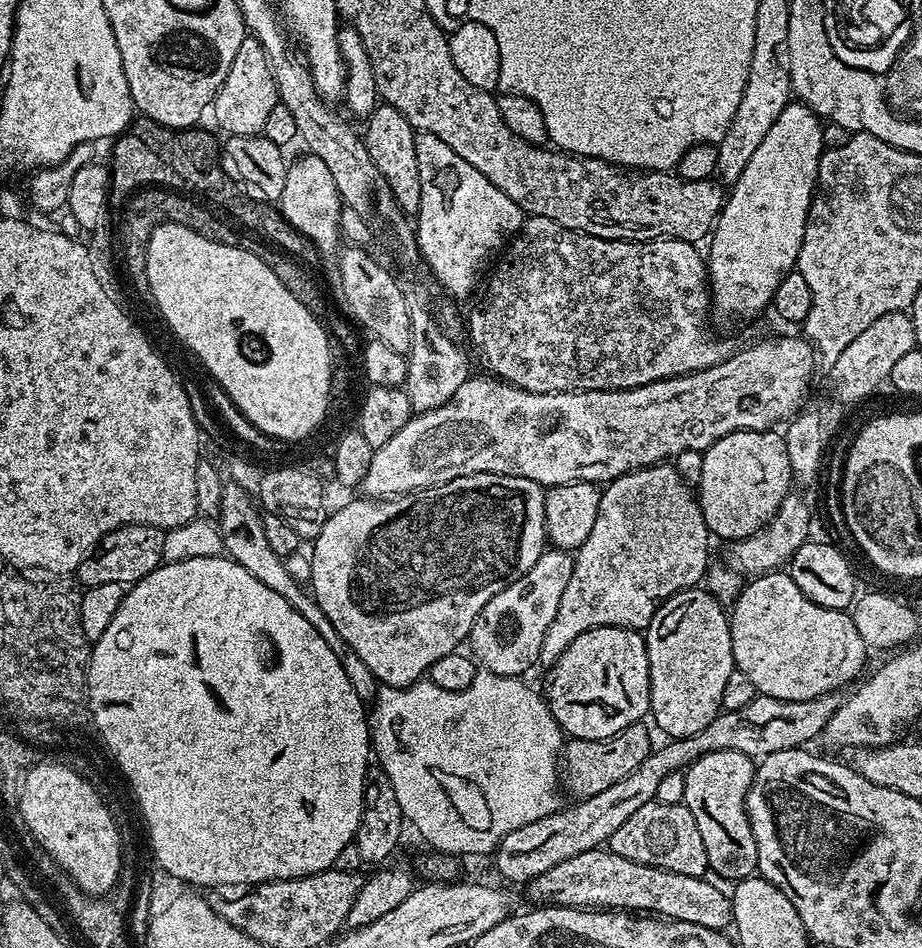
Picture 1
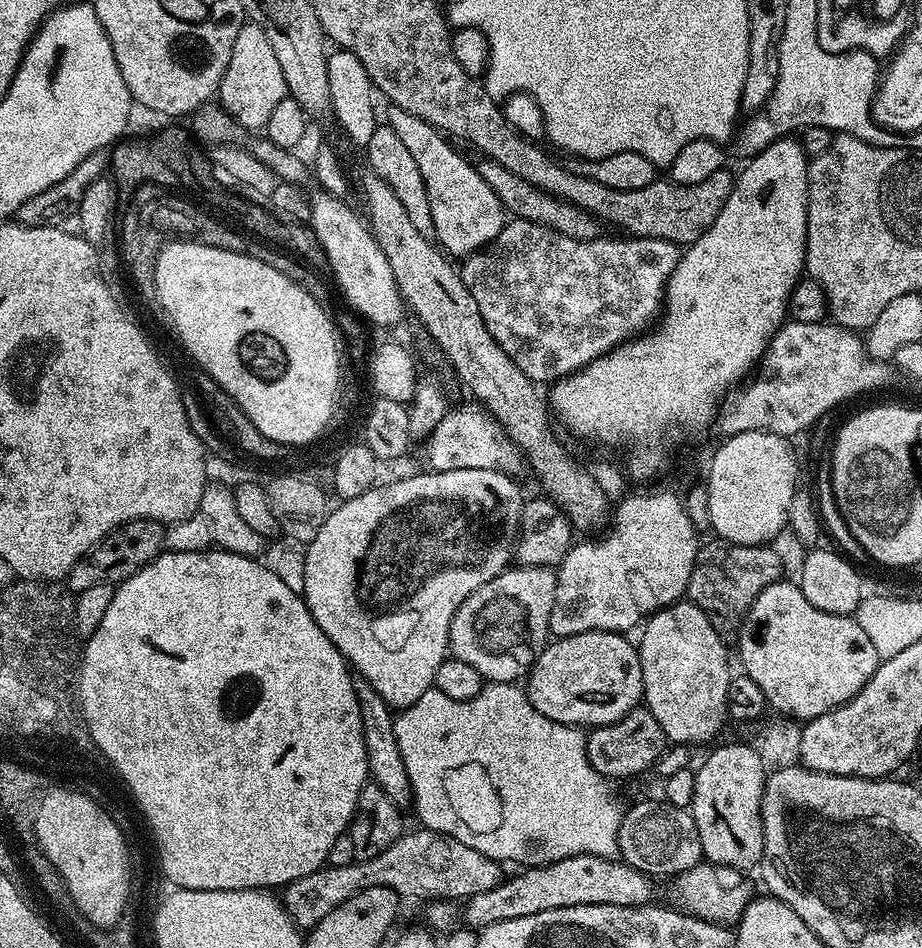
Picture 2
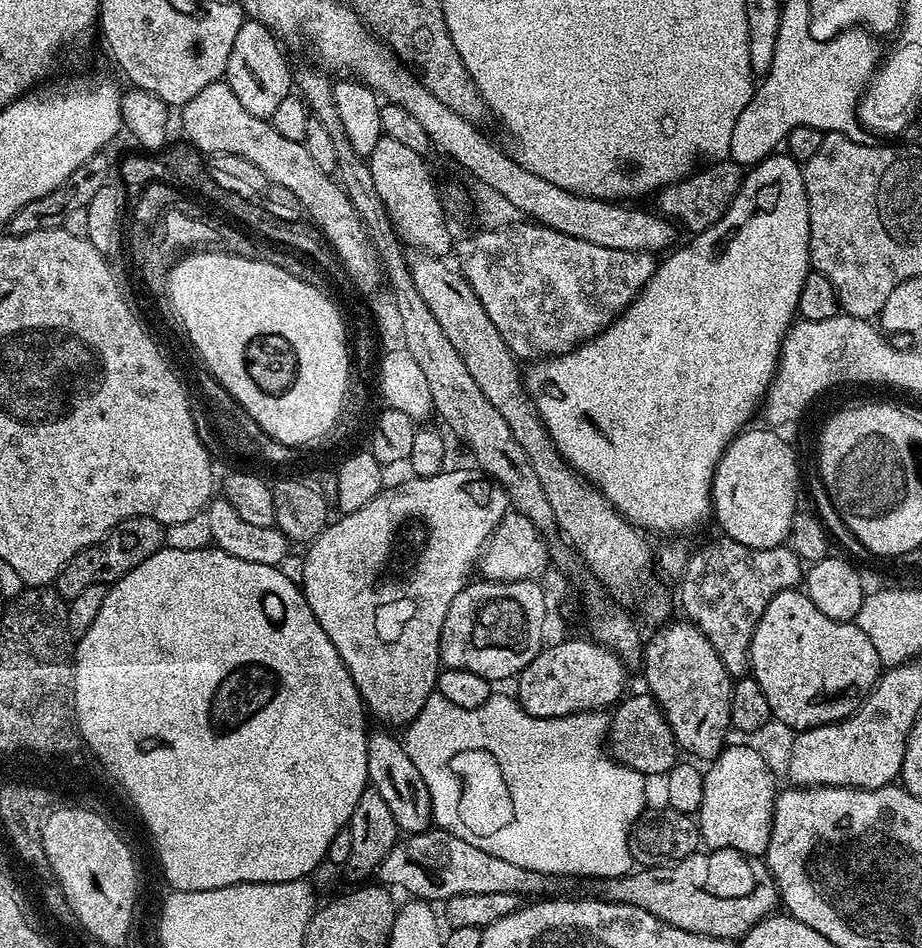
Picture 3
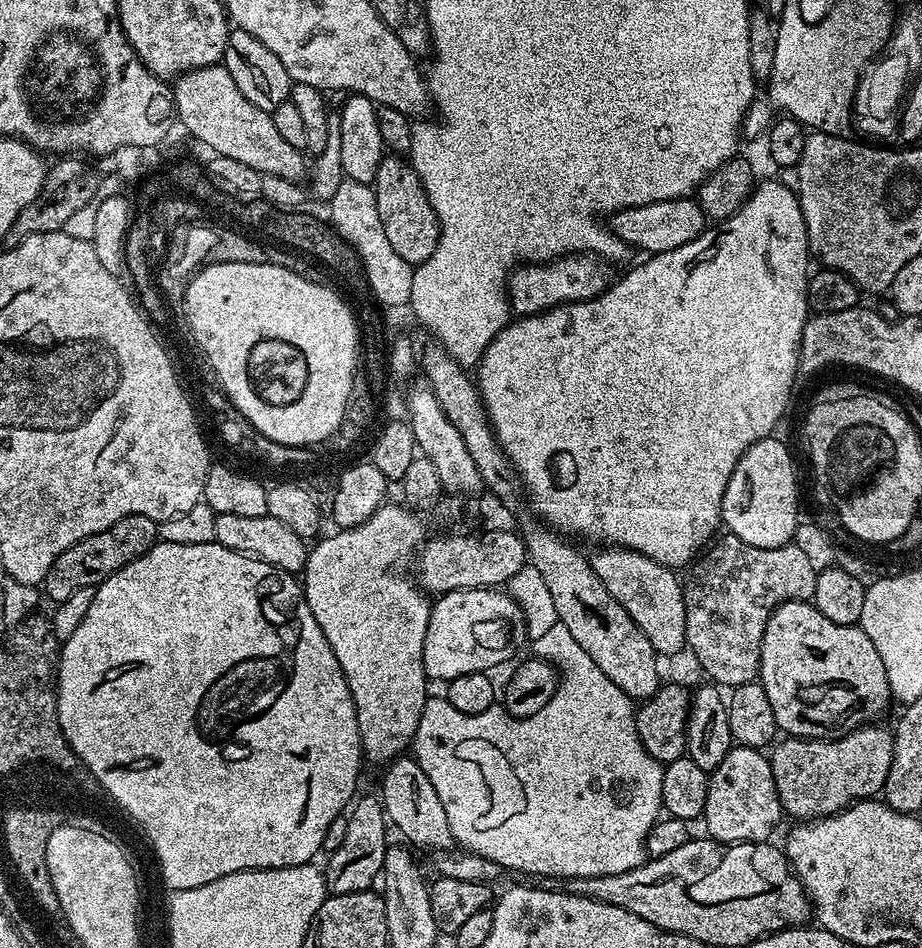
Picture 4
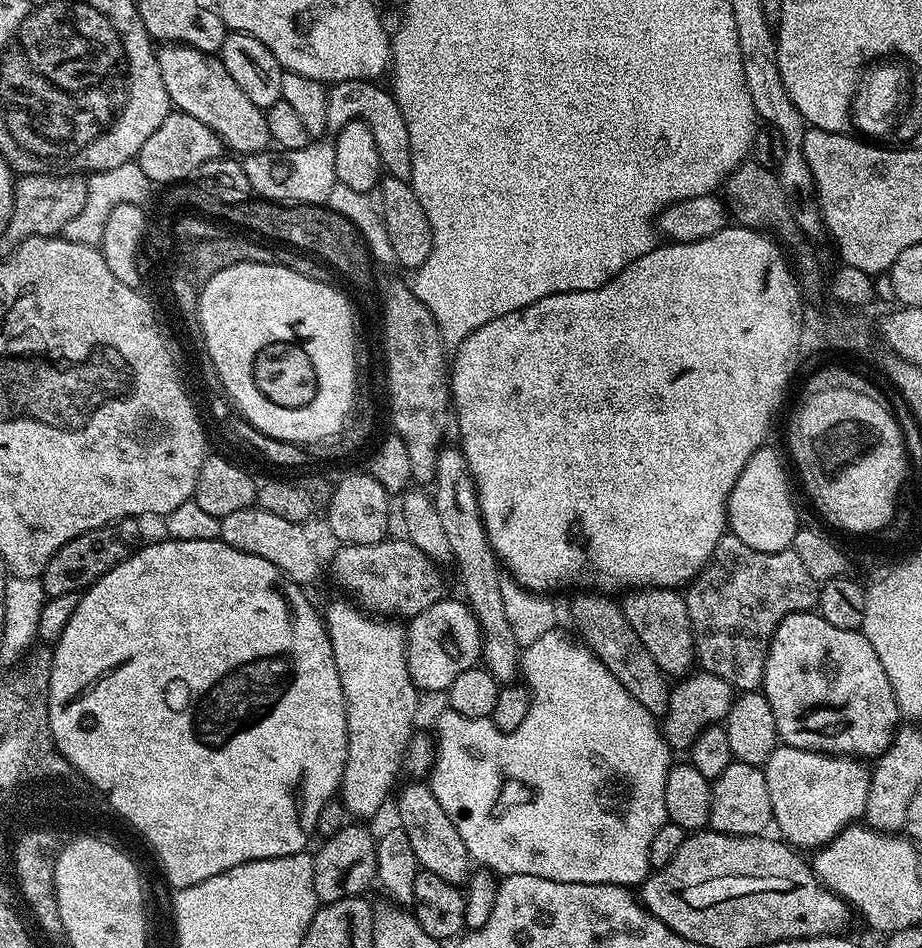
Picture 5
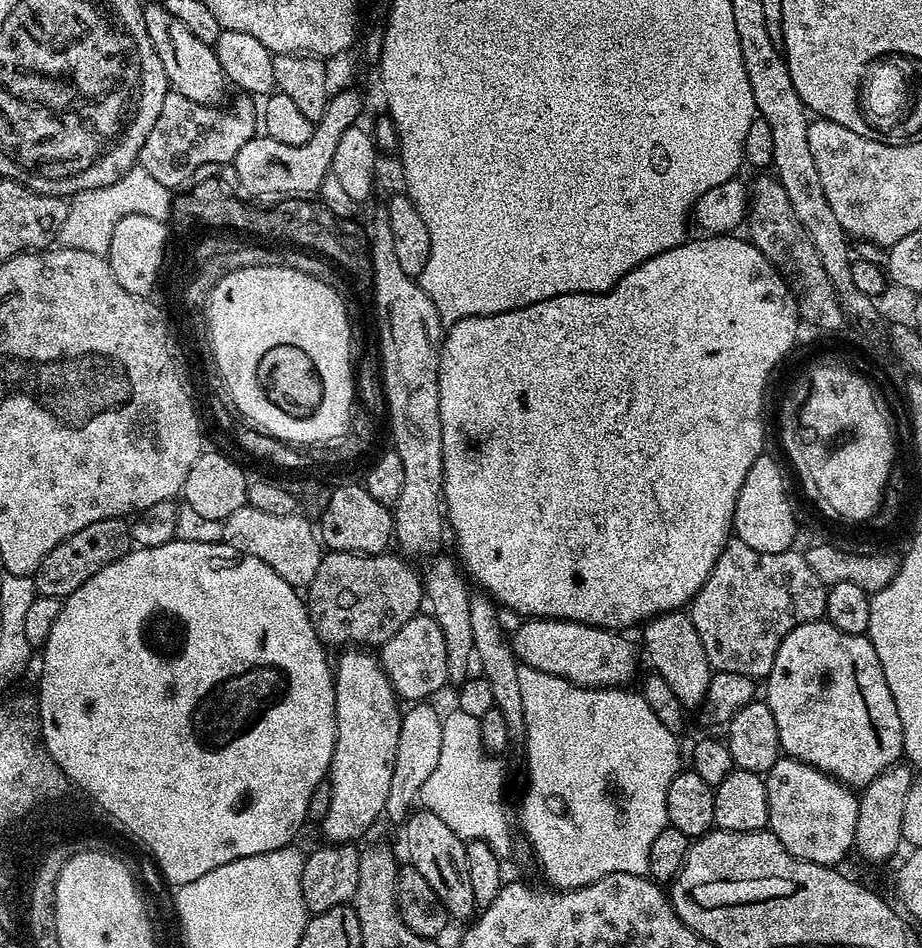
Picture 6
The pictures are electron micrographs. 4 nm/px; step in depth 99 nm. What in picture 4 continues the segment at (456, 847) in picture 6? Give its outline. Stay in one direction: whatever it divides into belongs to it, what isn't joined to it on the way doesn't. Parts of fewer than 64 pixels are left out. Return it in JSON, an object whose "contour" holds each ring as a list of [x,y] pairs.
{"contour":[[[397,757],[385,767],[387,770],[382,778],[382,794],[380,793],[385,815],[391,825],[395,829],[397,827],[407,838],[406,842],[415,849],[449,851],[455,845],[455,840],[447,821],[446,810],[443,809],[434,786],[431,785],[420,764],[413,757],[406,757]]]}

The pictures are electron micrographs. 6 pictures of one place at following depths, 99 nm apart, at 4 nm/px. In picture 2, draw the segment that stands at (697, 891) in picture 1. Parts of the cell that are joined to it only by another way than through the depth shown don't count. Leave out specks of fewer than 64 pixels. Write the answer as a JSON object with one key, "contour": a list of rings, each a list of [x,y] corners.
{"contour":[[[567,856],[561,860],[556,860],[553,864],[538,864],[535,866],[525,867],[524,872],[520,872],[517,876],[509,875],[507,878],[500,881],[498,886],[494,886],[494,890],[486,890],[482,894],[474,894],[469,900],[463,901],[462,904],[462,920],[467,927],[473,930],[479,930],[486,926],[494,926],[494,922],[510,922],[510,918],[526,918],[526,914],[542,914],[542,910],[558,910],[566,906],[586,906],[587,904],[609,904],[610,906],[630,906],[631,908],[642,908],[645,904],[653,903],[652,884],[653,877],[648,876],[645,872],[634,870],[623,860],[619,858],[609,858],[606,856]]]}

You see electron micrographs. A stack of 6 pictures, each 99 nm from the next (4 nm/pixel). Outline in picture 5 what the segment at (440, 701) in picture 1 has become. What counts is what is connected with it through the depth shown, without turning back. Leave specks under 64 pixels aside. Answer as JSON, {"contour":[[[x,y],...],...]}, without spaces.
{"contour":[[[560,630],[542,635],[536,642],[522,648],[520,667],[523,683],[532,694],[532,705],[522,718],[522,726],[513,732],[498,730],[491,719],[466,718],[451,710],[444,710],[434,733],[434,759],[430,771],[430,787],[442,809],[454,822],[461,834],[469,857],[477,865],[499,874],[501,877],[513,874],[534,874],[538,878],[550,878],[554,882],[574,882],[575,884],[618,884],[639,886],[650,875],[648,855],[650,842],[663,824],[669,823],[666,814],[666,778],[674,763],[674,753],[664,740],[664,733],[657,717],[648,713],[641,702],[635,700],[618,680],[583,643],[571,644],[568,636]]]}

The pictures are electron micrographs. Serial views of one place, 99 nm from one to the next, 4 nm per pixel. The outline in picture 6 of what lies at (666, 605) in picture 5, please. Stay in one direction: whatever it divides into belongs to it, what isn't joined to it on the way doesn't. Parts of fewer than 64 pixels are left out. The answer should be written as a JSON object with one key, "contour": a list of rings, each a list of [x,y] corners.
{"contour":[[[677,610],[675,612],[662,612],[658,616],[653,616],[651,620],[647,621],[643,625],[642,631],[644,631],[644,648],[642,644],[642,652],[648,655],[648,660],[653,664],[655,675],[662,677],[662,679],[666,680],[666,683],[673,690],[674,694],[678,696],[678,702],[683,704],[685,709],[691,710],[691,708],[699,709],[701,705],[704,703],[704,695],[706,694],[706,690],[710,686],[710,678],[712,677],[713,670],[712,667],[708,664],[708,659],[706,658],[706,650],[702,650],[702,638],[698,638],[698,630],[694,630],[694,622],[692,621],[691,615],[687,611]]]}

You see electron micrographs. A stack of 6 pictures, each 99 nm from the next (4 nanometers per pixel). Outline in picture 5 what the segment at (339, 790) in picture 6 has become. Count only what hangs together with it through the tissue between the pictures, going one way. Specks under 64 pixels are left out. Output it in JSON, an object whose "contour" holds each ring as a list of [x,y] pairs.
{"contour":[[[343,599],[334,601],[322,612],[330,646],[334,650],[334,666],[338,666],[338,678],[342,682],[348,723],[348,757],[339,795],[344,796],[345,806],[356,815],[353,817],[371,818],[379,808],[389,803],[388,795],[393,795],[392,783],[395,782],[396,775],[402,772],[405,752],[414,735],[412,727],[416,724],[416,707],[419,706],[421,697],[418,695],[416,683],[410,678],[405,625],[392,618],[377,618],[351,599]]]}

